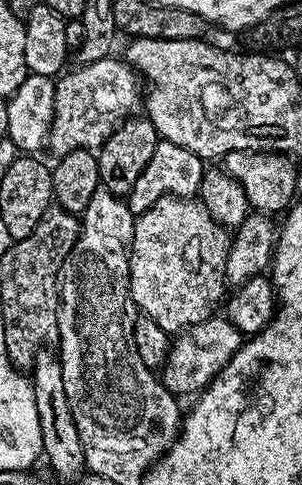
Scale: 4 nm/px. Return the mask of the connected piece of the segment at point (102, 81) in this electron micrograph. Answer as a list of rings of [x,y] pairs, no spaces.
[[[110,57],[74,68],[66,70],[55,83],[55,110],[47,147],[57,157],[72,151],[99,149],[111,132],[143,103],[139,76],[124,58]]]

